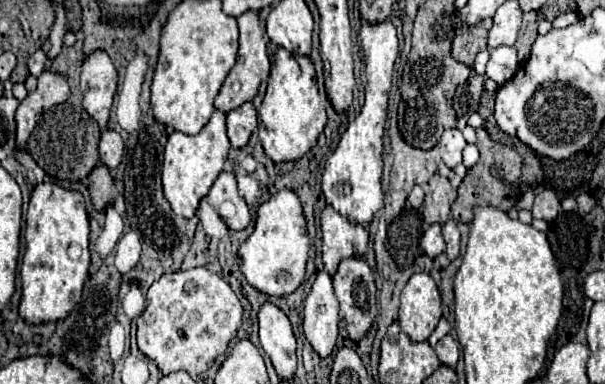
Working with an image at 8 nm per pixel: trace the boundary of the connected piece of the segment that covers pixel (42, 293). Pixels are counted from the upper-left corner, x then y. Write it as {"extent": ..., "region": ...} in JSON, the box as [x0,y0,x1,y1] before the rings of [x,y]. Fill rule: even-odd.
{"extent":[21,182,91,322],"region":[[[41,182],[33,188],[27,220],[25,220],[25,256],[21,264],[21,282],[23,282],[23,298],[21,298],[21,316],[27,322],[49,322],[53,318],[65,318],[69,310],[73,310],[73,302],[81,298],[81,286],[89,274],[91,254],[89,254],[89,220],[85,210],[85,198],[81,192],[63,188],[59,184]],[[79,246],[81,252],[77,258],[71,258],[69,248]]]}

